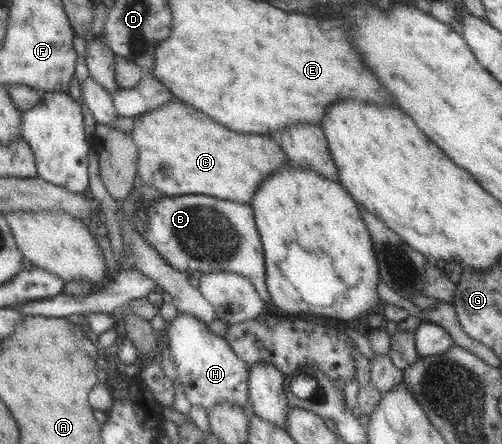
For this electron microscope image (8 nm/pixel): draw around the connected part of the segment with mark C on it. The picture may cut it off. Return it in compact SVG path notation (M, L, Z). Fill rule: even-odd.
M179 100L134 118L129 133L138 150L137 179L165 196L196 194L250 204L259 183L290 162L273 136L233 132Z

